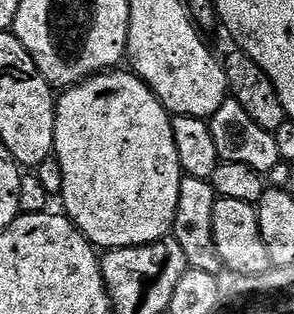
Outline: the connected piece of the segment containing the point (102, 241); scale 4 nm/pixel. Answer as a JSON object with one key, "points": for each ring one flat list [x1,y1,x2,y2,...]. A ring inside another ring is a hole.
{"points":[[111,69,100,75,93,75,83,83,74,87,65,88,57,96,54,112,56,113,56,133,54,134,54,155,60,165,60,171,64,173,64,185,60,202,63,203,65,214,71,222,75,223,84,233,87,241,98,249,113,249,115,247,143,247,149,243,155,243,167,238,171,234,174,218,176,217,176,205,180,201,180,185,184,178,184,172,180,165,180,153,176,153,176,137,174,136,174,124,172,116,152,93,152,89,137,75,129,70]]}

